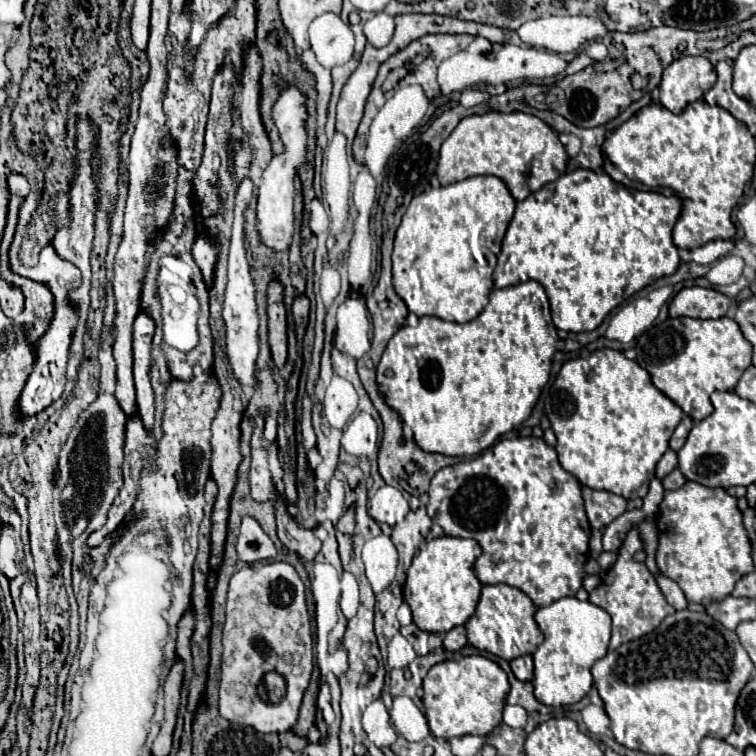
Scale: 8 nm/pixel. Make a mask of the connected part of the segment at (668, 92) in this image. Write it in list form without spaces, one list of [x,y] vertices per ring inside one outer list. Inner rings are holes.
[[[682,56],[664,68],[660,102],[678,114],[690,102],[702,98],[716,82],[716,68],[704,56]]]

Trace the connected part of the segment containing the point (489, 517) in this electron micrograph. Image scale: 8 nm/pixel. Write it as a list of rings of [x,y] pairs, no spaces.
[[[542,438],[500,440],[472,460],[438,470],[430,482],[428,516],[444,528],[446,536],[472,538],[482,546],[482,556],[476,560],[476,576],[482,584],[514,586],[536,606],[548,606],[558,598],[574,596],[582,588],[590,522],[586,518],[580,482],[560,466],[556,450]]]

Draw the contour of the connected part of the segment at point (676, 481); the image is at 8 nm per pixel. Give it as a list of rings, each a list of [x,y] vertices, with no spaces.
[[[674,468],[664,480],[662,480],[662,484],[664,484],[664,488],[666,490],[678,490],[680,486],[684,486],[684,474],[678,470],[678,468]]]

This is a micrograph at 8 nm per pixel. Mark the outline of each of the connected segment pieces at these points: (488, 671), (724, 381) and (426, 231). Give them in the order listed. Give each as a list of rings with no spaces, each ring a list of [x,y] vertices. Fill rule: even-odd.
[[[464,656],[460,660],[444,660],[432,666],[424,678],[424,714],[436,738],[454,736],[488,736],[502,722],[502,708],[510,692],[506,672],[486,656]]]
[[[728,316],[718,320],[668,318],[636,340],[636,352],[636,362],[650,372],[654,386],[696,422],[712,414],[710,394],[714,390],[734,390],[742,372],[752,364],[752,344]]]
[[[472,176],[472,178],[466,178],[462,182],[456,182],[456,184],[448,184],[448,186],[440,186],[438,190],[428,190],[428,192],[422,192],[418,194],[416,198],[412,198],[404,218],[402,218],[402,224],[400,228],[396,230],[396,238],[394,238],[394,252],[392,252],[392,274],[394,274],[394,290],[396,294],[406,302],[408,310],[414,312],[416,316],[436,316],[436,318],[442,318],[442,320],[450,320],[450,322],[470,322],[474,320],[482,310],[484,306],[488,304],[488,294],[490,290],[494,288],[494,282],[492,282],[492,270],[494,270],[494,264],[496,264],[496,256],[500,252],[500,244],[502,244],[502,238],[506,234],[506,228],[508,228],[508,222],[514,214],[514,206],[516,206],[516,200],[512,198],[512,194],[508,192],[506,184],[496,178],[496,176]]]

